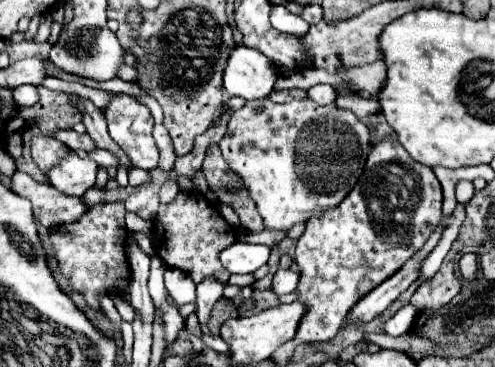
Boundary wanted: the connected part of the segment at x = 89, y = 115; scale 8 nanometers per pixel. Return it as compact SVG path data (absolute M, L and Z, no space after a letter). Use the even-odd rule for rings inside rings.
M68 93L68 97L72 97L72 101L74 101L74 103L80 103L82 123L84 123L84 127L86 127L86 133L96 141L96 147L112 151L114 155L118 155L118 157L120 157L122 167L130 169L132 165L128 163L128 157L124 155L124 151L120 151L120 147L116 147L116 143L112 143L112 139L110 139L110 135L108 135L108 131L106 131L104 115L100 115L100 109L98 109L90 99L84 99L84 97L80 97L80 95Z

